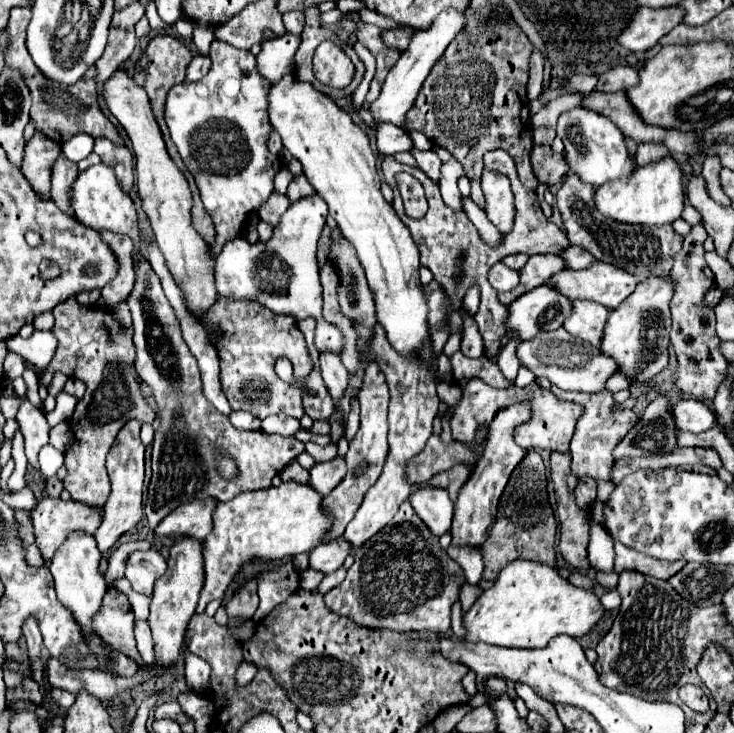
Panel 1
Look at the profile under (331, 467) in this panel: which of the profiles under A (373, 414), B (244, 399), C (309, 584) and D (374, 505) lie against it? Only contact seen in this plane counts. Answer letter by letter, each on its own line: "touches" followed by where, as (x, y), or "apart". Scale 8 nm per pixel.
A: touches (341, 478)
B: apart
C: apart
D: apart

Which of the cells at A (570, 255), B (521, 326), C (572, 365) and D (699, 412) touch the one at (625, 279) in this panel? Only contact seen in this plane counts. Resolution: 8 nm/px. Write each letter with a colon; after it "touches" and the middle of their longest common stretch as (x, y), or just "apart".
A: touches (580, 269)
B: touches (559, 291)
C: apart
D: apart

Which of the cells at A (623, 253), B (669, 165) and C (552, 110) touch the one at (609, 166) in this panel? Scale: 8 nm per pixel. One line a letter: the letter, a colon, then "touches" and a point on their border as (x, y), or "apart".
A: touches (582, 180)
B: touches (617, 178)
C: touches (566, 111)

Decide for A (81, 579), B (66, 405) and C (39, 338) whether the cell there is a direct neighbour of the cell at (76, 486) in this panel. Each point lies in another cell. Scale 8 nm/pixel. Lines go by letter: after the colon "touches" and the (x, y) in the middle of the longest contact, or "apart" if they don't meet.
A: apart
B: touches (73, 410)
C: touches (51, 358)

